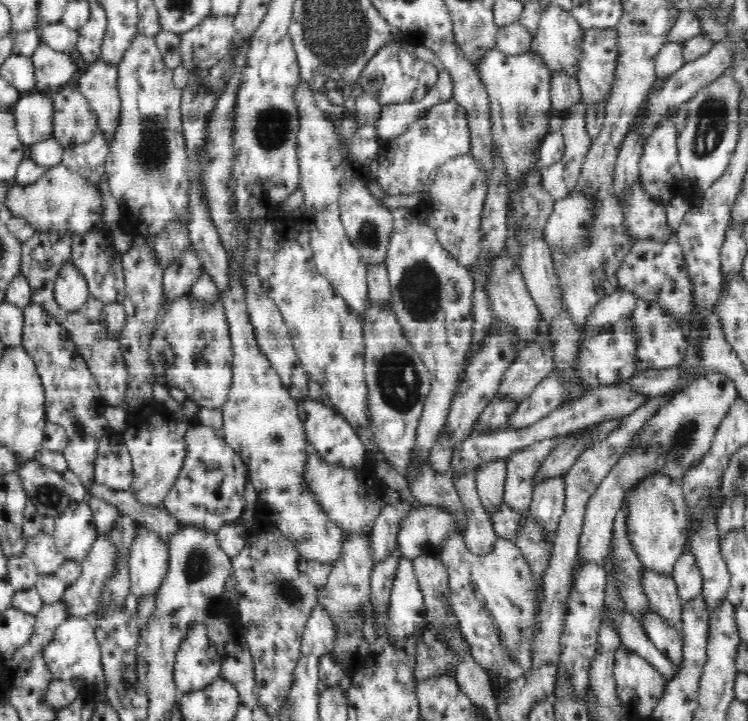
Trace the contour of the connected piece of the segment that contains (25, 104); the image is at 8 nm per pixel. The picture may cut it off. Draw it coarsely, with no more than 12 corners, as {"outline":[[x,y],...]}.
{"outline":[[22,94],[13,108],[25,145],[53,137],[54,101]]}

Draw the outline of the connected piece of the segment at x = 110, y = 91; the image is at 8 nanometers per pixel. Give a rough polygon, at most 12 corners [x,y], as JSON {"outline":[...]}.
{"outline":[[96,63],[75,80],[108,143],[121,120],[118,69]]}

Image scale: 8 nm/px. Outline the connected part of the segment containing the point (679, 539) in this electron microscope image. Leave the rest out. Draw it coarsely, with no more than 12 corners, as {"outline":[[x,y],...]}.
{"outline":[[681,484],[632,485],[630,538],[648,571],[671,576],[688,544]]}

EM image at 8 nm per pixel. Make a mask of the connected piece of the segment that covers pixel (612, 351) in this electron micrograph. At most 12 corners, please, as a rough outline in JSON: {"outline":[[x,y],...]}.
{"outline":[[630,316],[582,338],[577,370],[585,386],[636,374]]}

